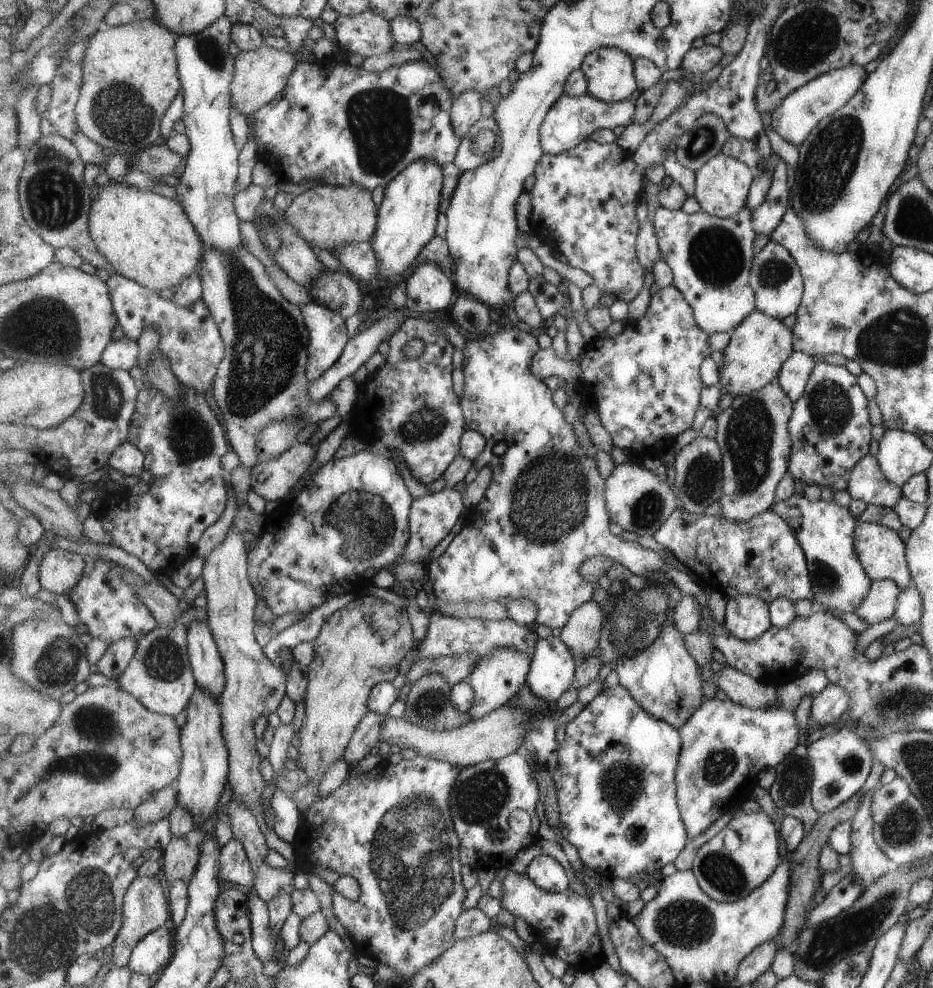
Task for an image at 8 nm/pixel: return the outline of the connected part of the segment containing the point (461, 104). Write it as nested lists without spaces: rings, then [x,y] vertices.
[[[476,90],[465,91],[461,96],[454,99],[451,120],[456,133],[461,138],[469,132],[469,129],[478,120],[481,120],[483,116],[481,108],[483,108],[482,94]]]

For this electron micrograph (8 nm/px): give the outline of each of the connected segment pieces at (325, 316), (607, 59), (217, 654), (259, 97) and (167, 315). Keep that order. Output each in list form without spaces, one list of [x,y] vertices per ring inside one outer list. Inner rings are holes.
[[[317,301],[308,302],[301,308],[310,330],[310,360],[306,373],[314,381],[342,357],[350,338],[343,315]]]
[[[617,47],[595,49],[583,61],[588,93],[610,103],[625,101],[639,90],[635,59]]]
[[[207,621],[188,626],[188,646],[198,688],[221,700],[227,684],[226,663]]]
[[[263,44],[254,51],[240,51],[236,57],[236,69],[232,80],[232,106],[245,117],[261,110],[287,88],[289,77],[298,65],[297,58],[289,50],[276,49]]]
[[[111,275],[107,284],[110,286],[118,324],[123,327],[126,337],[138,341],[149,325],[157,325],[160,348],[169,357],[181,384],[200,393],[211,386],[213,388],[219,365],[226,356],[226,346],[218,322],[203,299],[199,299],[191,307],[180,307],[175,301],[165,300],[158,292],[123,275]],[[185,334],[186,337],[179,337]]]

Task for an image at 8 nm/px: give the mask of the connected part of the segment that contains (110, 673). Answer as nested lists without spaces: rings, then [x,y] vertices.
[[[131,637],[109,645],[96,663],[98,672],[110,680],[119,678],[133,660],[137,647],[138,642]]]

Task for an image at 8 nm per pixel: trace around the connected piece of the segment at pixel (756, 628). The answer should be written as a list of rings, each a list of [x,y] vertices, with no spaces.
[[[759,595],[728,599],[723,622],[737,638],[755,640],[773,625],[770,604]]]

